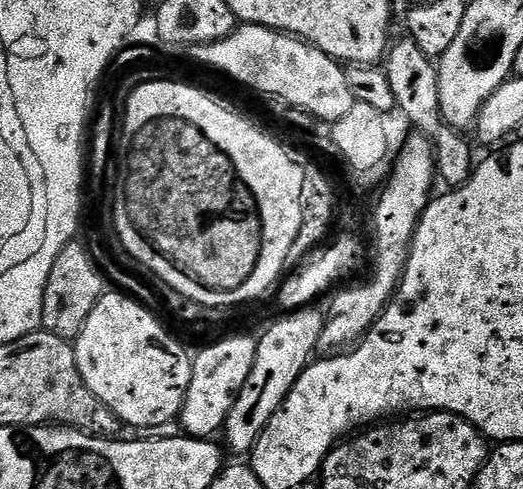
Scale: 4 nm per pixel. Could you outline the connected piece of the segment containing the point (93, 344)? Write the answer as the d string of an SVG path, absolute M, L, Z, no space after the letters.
M107 292L92 308L92 316L88 316L88 324L73 339L74 355L80 376L84 384L99 402L103 402L115 416L119 423L139 426L142 430L150 430L153 426L166 426L177 419L182 412L182 405L188 392L188 384L192 380L194 363L191 355L181 346L179 339L168 331L161 322L158 323L144 307L133 302L125 293Z

